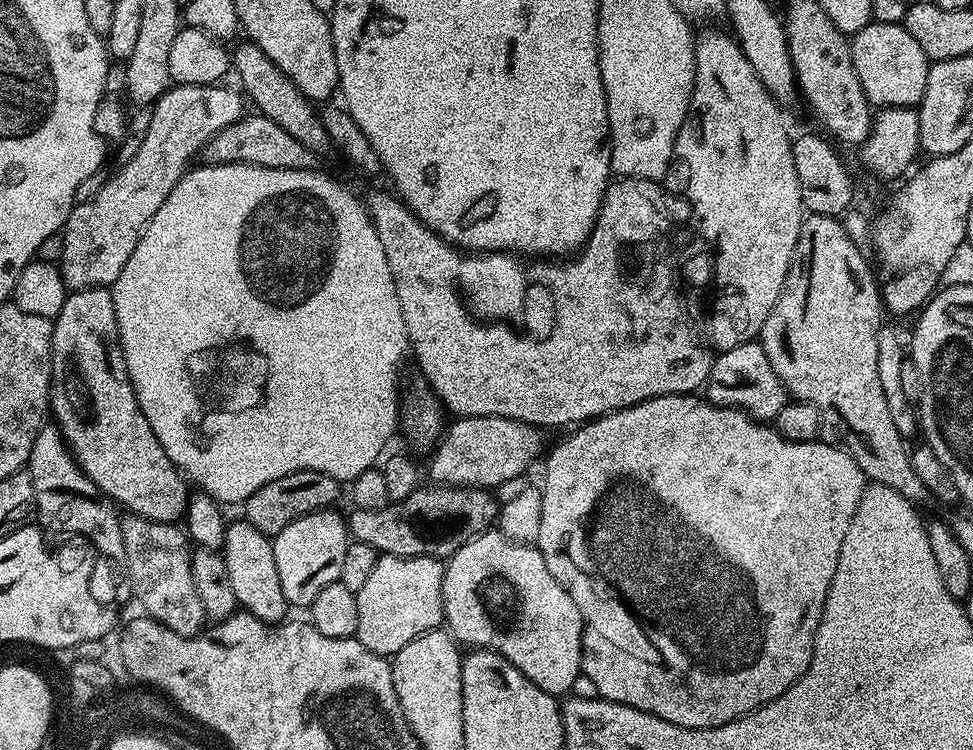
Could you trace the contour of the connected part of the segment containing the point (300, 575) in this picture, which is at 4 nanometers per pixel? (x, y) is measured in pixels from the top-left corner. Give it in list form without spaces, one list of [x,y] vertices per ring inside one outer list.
[[[325,510],[298,518],[286,526],[286,530],[271,537],[271,541],[274,566],[278,566],[278,582],[282,582],[282,594],[286,594],[293,609],[307,609],[325,586],[339,581],[350,537],[345,517],[339,516],[336,510]]]

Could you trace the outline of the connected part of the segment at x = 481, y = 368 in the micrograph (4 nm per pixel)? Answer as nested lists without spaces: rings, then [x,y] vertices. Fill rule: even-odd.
[[[626,176],[616,178],[608,185],[604,191],[604,197],[600,203],[600,212],[596,215],[596,224],[592,228],[592,233],[587,244],[579,249],[575,257],[576,272],[584,276],[580,284],[584,284],[584,296],[592,296],[588,300],[588,312],[584,312],[584,320],[596,320],[596,324],[584,324],[588,332],[584,332],[584,344],[576,344],[576,364],[580,364],[580,372],[556,372],[556,364],[564,360],[564,352],[560,352],[560,344],[528,344],[528,340],[516,340],[512,332],[504,332],[504,328],[476,328],[468,316],[464,316],[464,308],[456,304],[456,292],[452,292],[452,247],[447,240],[443,240],[437,232],[431,232],[419,218],[414,215],[408,205],[400,199],[399,195],[388,192],[372,192],[366,196],[366,207],[369,216],[372,217],[372,224],[378,230],[378,238],[382,238],[382,250],[386,253],[386,262],[390,262],[390,274],[394,278],[394,290],[398,290],[398,302],[402,306],[402,318],[408,331],[408,343],[411,355],[416,355],[416,364],[420,367],[420,372],[425,376],[427,387],[435,392],[440,398],[441,405],[449,413],[457,417],[462,416],[501,416],[511,420],[521,420],[527,424],[534,424],[541,430],[547,428],[560,428],[563,424],[568,426],[579,426],[589,420],[595,420],[597,416],[604,416],[607,412],[617,412],[620,408],[629,408],[635,404],[641,404],[644,400],[658,398],[659,396],[679,396],[681,394],[692,394],[703,389],[708,383],[708,375],[712,369],[714,352],[706,343],[706,340],[696,340],[696,332],[692,332],[692,324],[684,320],[684,312],[680,312],[680,304],[676,304],[676,296],[672,296],[672,280],[668,280],[668,263],[666,262],[666,250],[664,248],[664,232],[666,231],[666,218],[664,211],[669,207],[664,200],[664,192],[661,185],[655,180],[646,178],[634,178]]]

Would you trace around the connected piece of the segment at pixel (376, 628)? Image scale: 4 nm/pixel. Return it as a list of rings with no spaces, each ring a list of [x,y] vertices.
[[[381,555],[376,561],[376,565],[371,570],[366,582],[362,588],[356,592],[358,598],[358,630],[355,639],[362,642],[362,646],[366,646],[366,650],[370,650],[374,654],[385,658],[395,656],[398,650],[402,650],[402,646],[406,646],[410,642],[414,642],[414,638],[418,638],[423,632],[430,632],[439,629],[444,624],[444,599],[442,598],[442,582],[444,581],[444,564],[435,556],[385,556]]]

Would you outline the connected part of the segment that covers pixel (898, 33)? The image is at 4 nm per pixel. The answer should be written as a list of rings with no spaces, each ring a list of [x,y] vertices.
[[[867,24],[851,37],[850,43],[854,70],[858,74],[858,82],[862,82],[869,104],[877,109],[919,105],[926,90],[930,61],[922,46],[910,38],[903,24]]]

